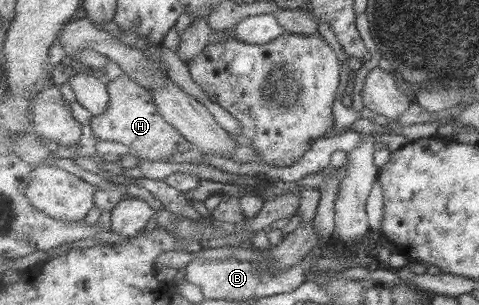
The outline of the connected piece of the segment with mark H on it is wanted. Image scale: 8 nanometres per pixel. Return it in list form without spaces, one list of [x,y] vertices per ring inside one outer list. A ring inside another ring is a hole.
[[[125,73],[116,81],[106,80],[110,103],[100,117],[92,116],[89,120],[91,133],[96,140],[108,140],[123,143],[136,151],[141,161],[168,161],[174,153],[186,153],[194,145],[180,131],[167,122],[154,103],[149,89],[142,87]]]

